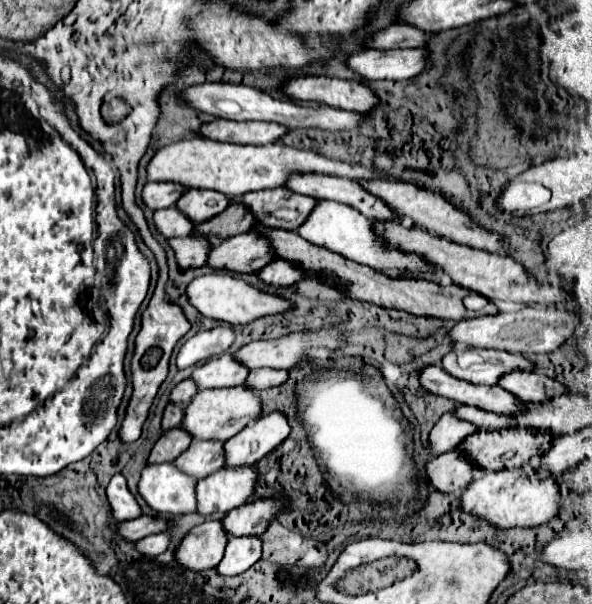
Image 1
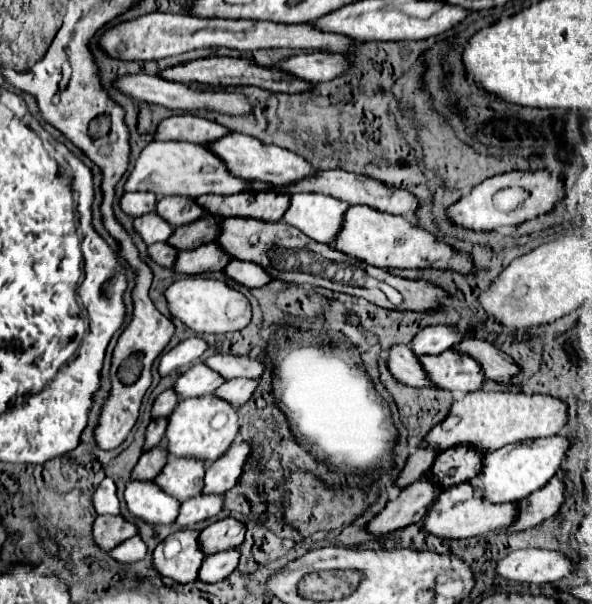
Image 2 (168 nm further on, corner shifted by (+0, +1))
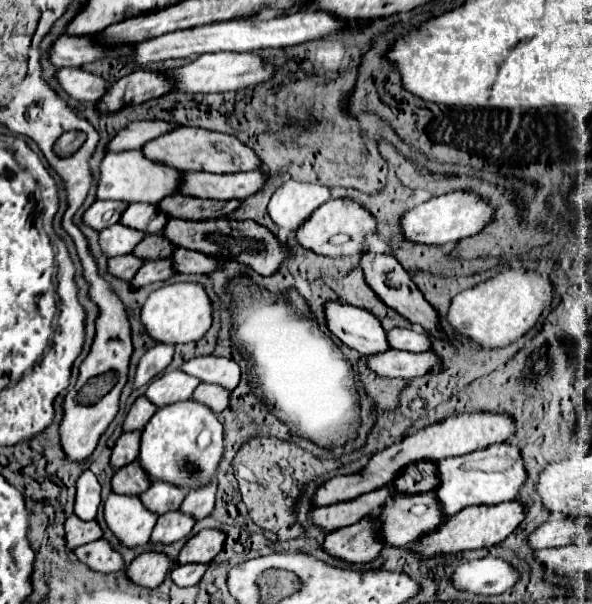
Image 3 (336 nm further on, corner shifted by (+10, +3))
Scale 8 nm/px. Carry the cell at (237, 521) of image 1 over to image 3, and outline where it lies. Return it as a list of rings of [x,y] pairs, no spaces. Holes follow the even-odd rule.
[[[201,530],[197,536],[189,538],[179,552],[179,564],[209,564],[215,554],[223,550],[225,534],[221,530]]]

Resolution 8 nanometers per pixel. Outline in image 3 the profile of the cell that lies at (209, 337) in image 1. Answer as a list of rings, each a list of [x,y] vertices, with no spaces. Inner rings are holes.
[[[155,344],[153,348],[149,348],[137,364],[133,388],[149,384],[157,374],[161,374],[161,370],[165,370],[171,364],[171,360],[173,360],[173,346]]]

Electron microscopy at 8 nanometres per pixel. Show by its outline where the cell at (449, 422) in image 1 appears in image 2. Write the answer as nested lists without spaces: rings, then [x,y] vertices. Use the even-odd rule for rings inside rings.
[[[425,446],[425,448],[417,448],[417,452],[413,452],[401,472],[401,476],[397,478],[397,488],[403,488],[411,482],[415,482],[417,478],[421,478],[423,474],[427,474],[431,470],[431,464],[435,462],[435,456],[437,456],[439,450],[431,448],[431,446]]]

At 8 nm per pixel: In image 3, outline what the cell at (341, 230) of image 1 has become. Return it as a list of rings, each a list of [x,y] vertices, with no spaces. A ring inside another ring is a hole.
[[[287,180],[273,192],[269,202],[269,216],[279,228],[293,232],[301,222],[305,222],[315,212],[317,206],[327,202],[329,196],[329,188],[325,186]]]

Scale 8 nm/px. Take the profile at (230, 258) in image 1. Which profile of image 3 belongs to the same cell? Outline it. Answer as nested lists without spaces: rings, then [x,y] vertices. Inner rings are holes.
[[[153,260],[153,262],[143,262],[143,266],[135,272],[131,286],[133,288],[143,288],[147,284],[159,282],[159,280],[169,280],[173,276],[173,266],[171,260]]]

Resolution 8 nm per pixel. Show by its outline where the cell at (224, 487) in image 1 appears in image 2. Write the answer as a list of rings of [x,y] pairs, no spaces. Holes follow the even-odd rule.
[[[201,492],[181,504],[177,524],[193,526],[193,524],[203,522],[211,516],[217,516],[223,510],[223,502],[225,502],[223,494],[203,494]]]

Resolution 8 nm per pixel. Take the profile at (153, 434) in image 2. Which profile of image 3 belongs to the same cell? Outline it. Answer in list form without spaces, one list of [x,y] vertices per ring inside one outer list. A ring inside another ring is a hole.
[[[127,432],[121,434],[115,442],[113,454],[111,454],[111,468],[119,470],[125,464],[131,464],[133,460],[137,460],[137,444],[139,444],[139,436],[141,432]]]

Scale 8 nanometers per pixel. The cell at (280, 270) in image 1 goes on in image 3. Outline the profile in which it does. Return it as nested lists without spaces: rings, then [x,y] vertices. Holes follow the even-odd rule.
[[[175,248],[171,262],[173,270],[179,274],[209,274],[217,268],[217,262],[211,256],[187,248]]]

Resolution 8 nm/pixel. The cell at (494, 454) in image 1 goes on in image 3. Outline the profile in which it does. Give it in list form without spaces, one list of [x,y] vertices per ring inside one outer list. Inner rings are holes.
[[[417,462],[405,466],[393,480],[393,490],[399,494],[421,494],[437,486],[437,476],[433,476],[433,462]]]

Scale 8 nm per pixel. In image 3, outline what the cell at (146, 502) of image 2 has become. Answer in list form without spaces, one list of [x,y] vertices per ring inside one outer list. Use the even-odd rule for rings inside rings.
[[[111,494],[105,502],[105,522],[115,538],[127,548],[147,544],[153,524],[157,522],[157,516],[153,516],[153,512],[145,512],[139,502],[141,500],[135,496],[117,494]]]

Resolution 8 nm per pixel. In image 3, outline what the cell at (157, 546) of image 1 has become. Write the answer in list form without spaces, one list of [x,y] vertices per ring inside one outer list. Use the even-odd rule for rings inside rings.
[[[99,538],[95,542],[89,542],[89,544],[83,544],[83,546],[75,548],[73,552],[75,552],[79,562],[83,562],[85,566],[89,566],[91,570],[101,572],[101,574],[119,572],[125,566],[121,554],[115,552],[107,544],[107,540],[103,540],[103,538]]]

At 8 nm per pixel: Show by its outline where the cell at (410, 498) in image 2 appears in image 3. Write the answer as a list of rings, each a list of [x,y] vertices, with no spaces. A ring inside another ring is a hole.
[[[363,518],[349,528],[327,534],[321,548],[343,562],[367,564],[379,556],[383,544],[377,540],[377,522],[369,518],[369,524],[365,524]]]

